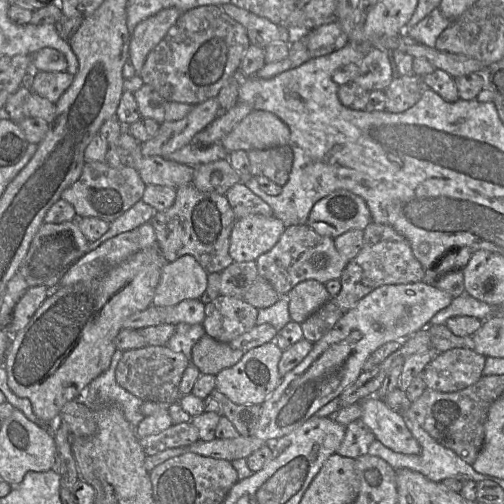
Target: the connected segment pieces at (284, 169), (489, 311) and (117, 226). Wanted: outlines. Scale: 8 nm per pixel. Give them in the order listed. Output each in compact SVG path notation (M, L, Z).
M290 145L252 149L247 154L251 176L264 176L281 187L287 183L294 158Z
M464 292L462 295L453 298L447 307L437 312L431 318L430 325L445 324L446 320L456 316L472 316L484 321L496 313L501 313L498 311L498 308Z
M142 200L138 201L124 214L111 222L109 230L102 237L94 242L89 242L88 252L96 249L110 238L132 231L143 224L150 223L156 212L154 208L144 203Z

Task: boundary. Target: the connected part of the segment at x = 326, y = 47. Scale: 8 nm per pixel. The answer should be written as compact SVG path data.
M338 21L312 29L307 35L310 59L328 55L348 43L348 37Z

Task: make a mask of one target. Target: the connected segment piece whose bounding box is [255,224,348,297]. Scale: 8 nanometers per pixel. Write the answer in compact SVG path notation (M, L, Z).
M307 224L286 227L275 246L257 258L258 274L267 280L281 297L297 284L306 280L316 280L322 284L340 279L348 263L337 251L334 239L321 236Z

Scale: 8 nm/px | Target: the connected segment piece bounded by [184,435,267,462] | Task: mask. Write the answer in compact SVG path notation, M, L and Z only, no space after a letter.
M239 435L233 439L213 439L211 441L198 441L190 446L184 447L185 453L195 453L214 459L233 461L237 459L247 459L253 452L264 445L264 441L254 436Z

